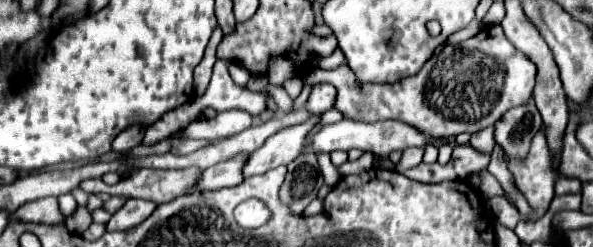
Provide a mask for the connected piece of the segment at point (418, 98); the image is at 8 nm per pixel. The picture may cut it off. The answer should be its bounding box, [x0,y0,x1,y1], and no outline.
[301,26,535,138]

